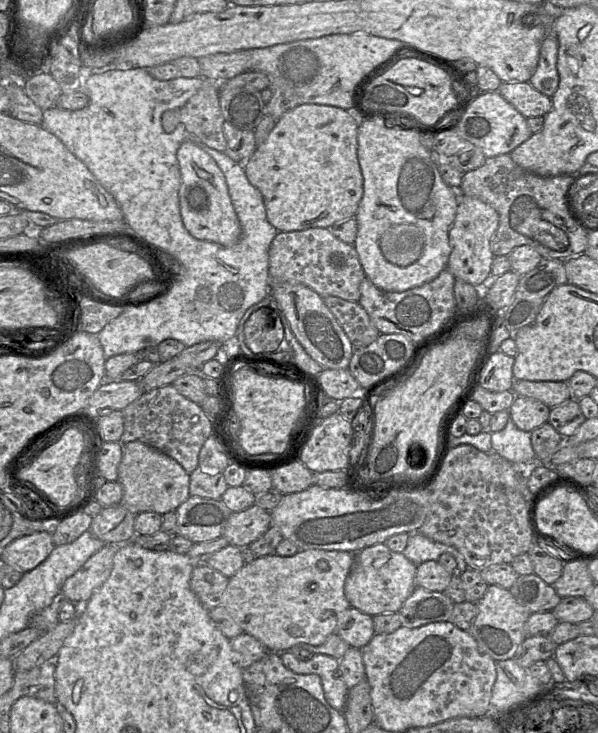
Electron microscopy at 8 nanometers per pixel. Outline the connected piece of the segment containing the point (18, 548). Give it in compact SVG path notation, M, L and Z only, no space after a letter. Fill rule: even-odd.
M51 528L13 540L3 550L2 559L20 573L26 573L42 563L54 548Z

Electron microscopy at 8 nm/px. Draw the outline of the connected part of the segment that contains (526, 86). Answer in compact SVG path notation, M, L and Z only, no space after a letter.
M529 82L502 83L498 92L527 119L544 117L552 109L551 98L537 91Z

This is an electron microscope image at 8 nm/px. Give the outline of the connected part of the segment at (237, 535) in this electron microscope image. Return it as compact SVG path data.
M254 504L243 511L230 513L223 530L223 537L231 545L249 546L261 538L270 527L270 512Z

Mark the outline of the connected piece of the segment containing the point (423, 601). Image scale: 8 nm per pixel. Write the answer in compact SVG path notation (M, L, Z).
M416 587L399 613L403 626L418 628L429 623L450 621L454 604L443 592Z

